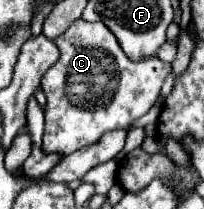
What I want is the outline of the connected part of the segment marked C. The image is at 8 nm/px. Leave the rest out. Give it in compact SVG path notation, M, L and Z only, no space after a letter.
M76 20L56 40L60 60L44 74L42 90L46 94L44 152L72 154L84 144L96 144L108 130L130 130L160 96L160 88L172 66L152 56L140 62L130 60L120 48L116 36L102 22Z

